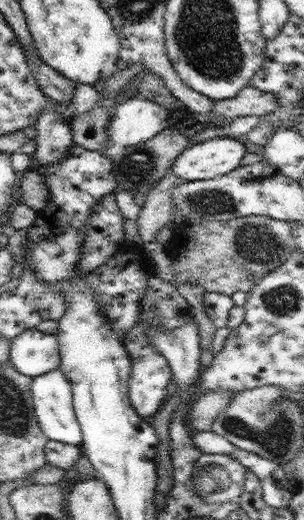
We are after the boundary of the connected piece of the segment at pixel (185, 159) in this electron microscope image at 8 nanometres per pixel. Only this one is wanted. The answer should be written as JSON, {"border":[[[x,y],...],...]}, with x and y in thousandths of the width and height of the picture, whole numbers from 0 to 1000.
{"border":[[[750,263],[625,277],[569,312],[569,335],[599,346],[707,344],[789,319],[813,294],[806,279]]]}

